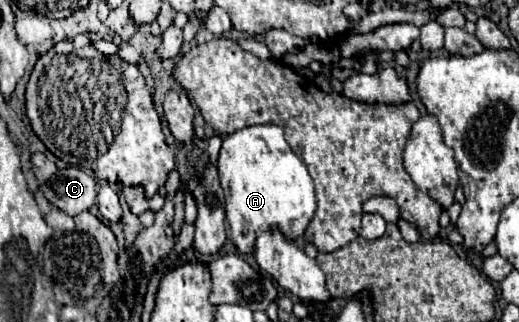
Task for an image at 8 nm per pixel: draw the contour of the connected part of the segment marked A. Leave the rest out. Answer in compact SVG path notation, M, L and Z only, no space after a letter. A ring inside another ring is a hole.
M259 124L259 126L241 128L223 140L217 168L219 168L221 188L225 192L225 206L227 206L225 212L227 212L227 220L231 226L231 238L241 254L251 254L253 246L255 246L255 238L263 230L269 230L271 226L277 226L289 240L303 236L305 228L309 226L309 222L315 214L313 180L311 180L303 160L285 142L283 132L285 132L283 126L279 126L279 124Z

